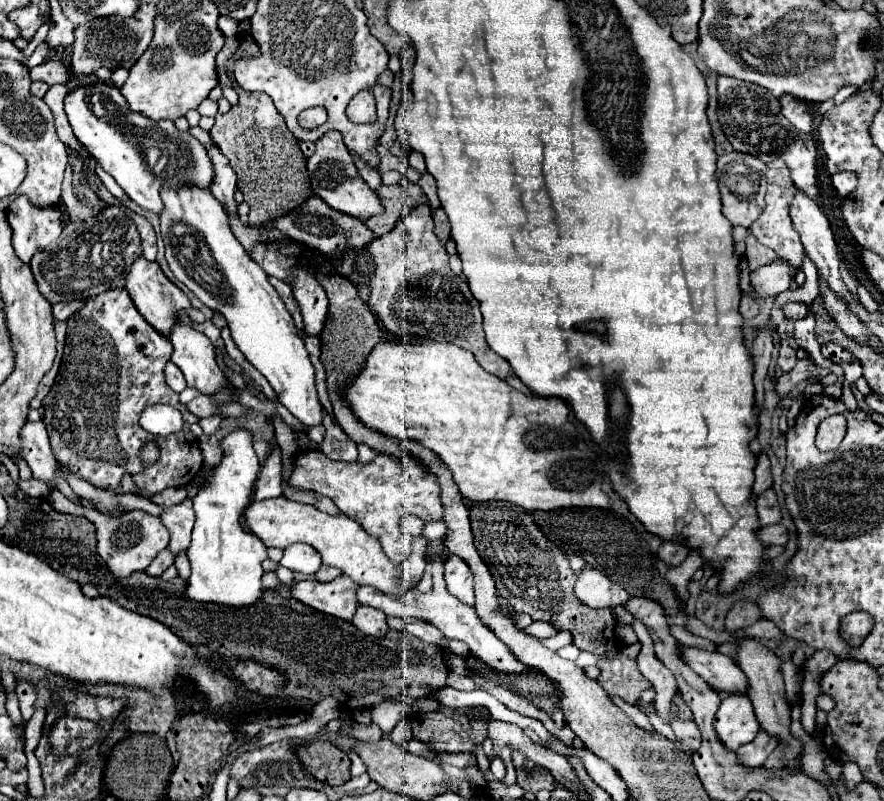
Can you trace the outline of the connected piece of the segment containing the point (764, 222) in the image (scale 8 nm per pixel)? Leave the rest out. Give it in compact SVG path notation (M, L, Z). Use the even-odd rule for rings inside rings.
M775 160L769 164L767 170L767 196L765 196L765 208L761 212L761 216L751 224L751 232L753 236L763 244L769 246L771 250L775 250L783 260L787 260L791 266L795 266L797 270L801 270L803 260L805 260L805 250L801 248L801 240L793 228L791 216L789 216L789 206L791 200L795 196L797 188L789 176L789 170L785 168L783 160Z

